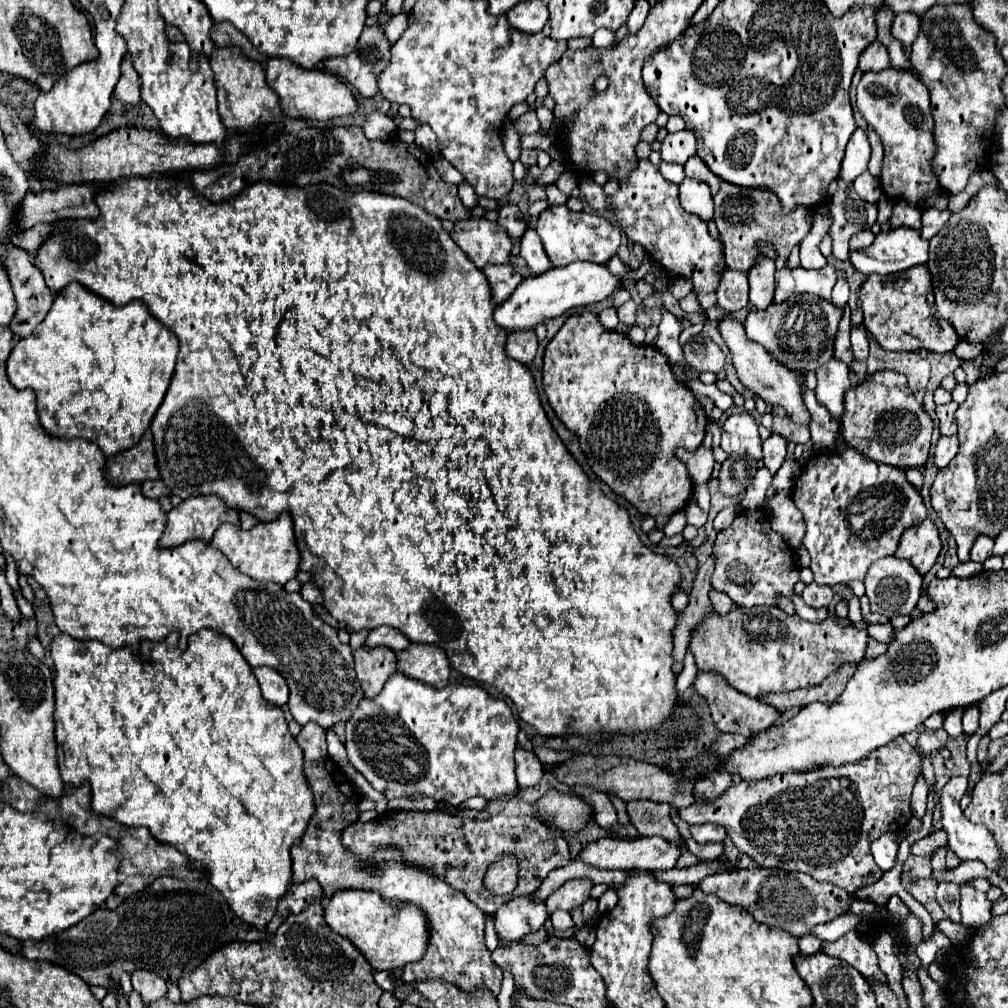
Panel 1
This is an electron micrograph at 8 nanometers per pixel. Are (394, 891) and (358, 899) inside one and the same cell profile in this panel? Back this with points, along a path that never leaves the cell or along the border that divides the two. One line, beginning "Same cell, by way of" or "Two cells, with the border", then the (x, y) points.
Two cells, with the border (324, 902), (332, 898), (341, 889), (372, 889), (379, 892), (380, 896), (388, 904), (395, 907), (413, 904), (422, 910), (426, 916)

